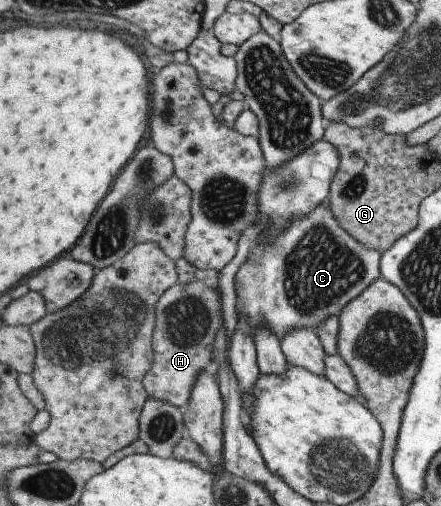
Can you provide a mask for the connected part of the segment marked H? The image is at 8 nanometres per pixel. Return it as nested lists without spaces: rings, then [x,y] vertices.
[[[201,281],[179,284],[161,294],[155,306],[153,330],[153,366],[143,378],[149,398],[185,408],[194,390],[198,374],[214,366],[214,342],[223,326],[218,288],[208,288]]]

